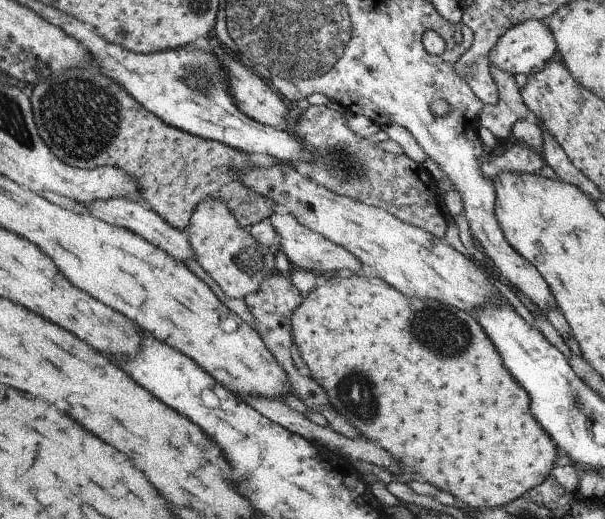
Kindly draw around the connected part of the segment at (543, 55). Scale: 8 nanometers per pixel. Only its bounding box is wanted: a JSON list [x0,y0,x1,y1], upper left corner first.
[490,19,557,76]

